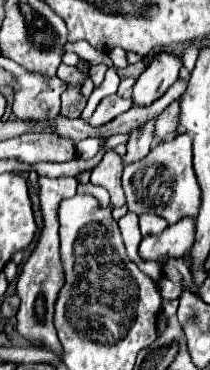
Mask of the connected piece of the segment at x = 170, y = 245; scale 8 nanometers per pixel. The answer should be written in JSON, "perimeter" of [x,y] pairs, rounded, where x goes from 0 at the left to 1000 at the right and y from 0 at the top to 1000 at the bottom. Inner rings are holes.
{"perimeter":[[[867,589],[838,605],[810,605],[771,632],[695,638],[667,654],[667,692],[686,703],[771,703],[771,692],[876,692],[924,659],[924,589]]]}

